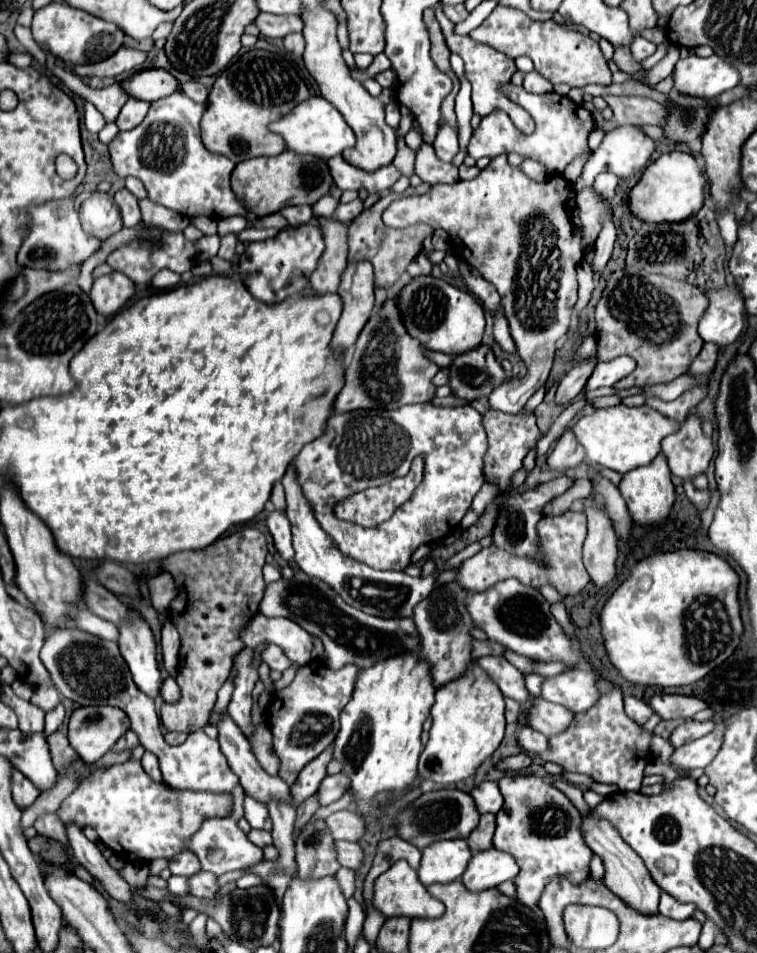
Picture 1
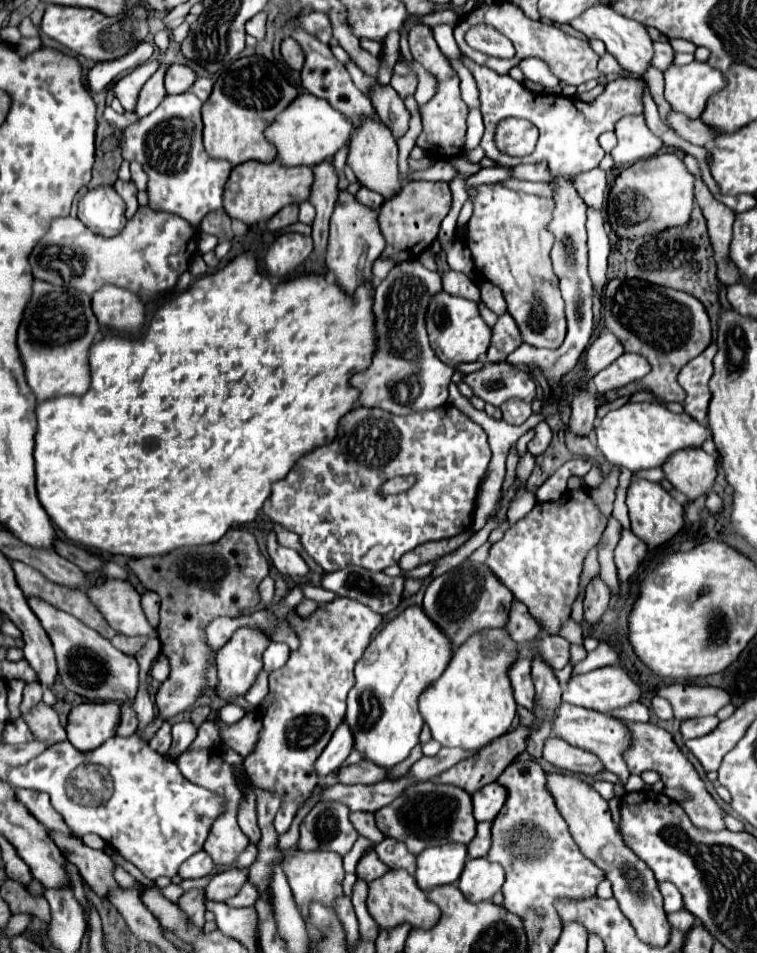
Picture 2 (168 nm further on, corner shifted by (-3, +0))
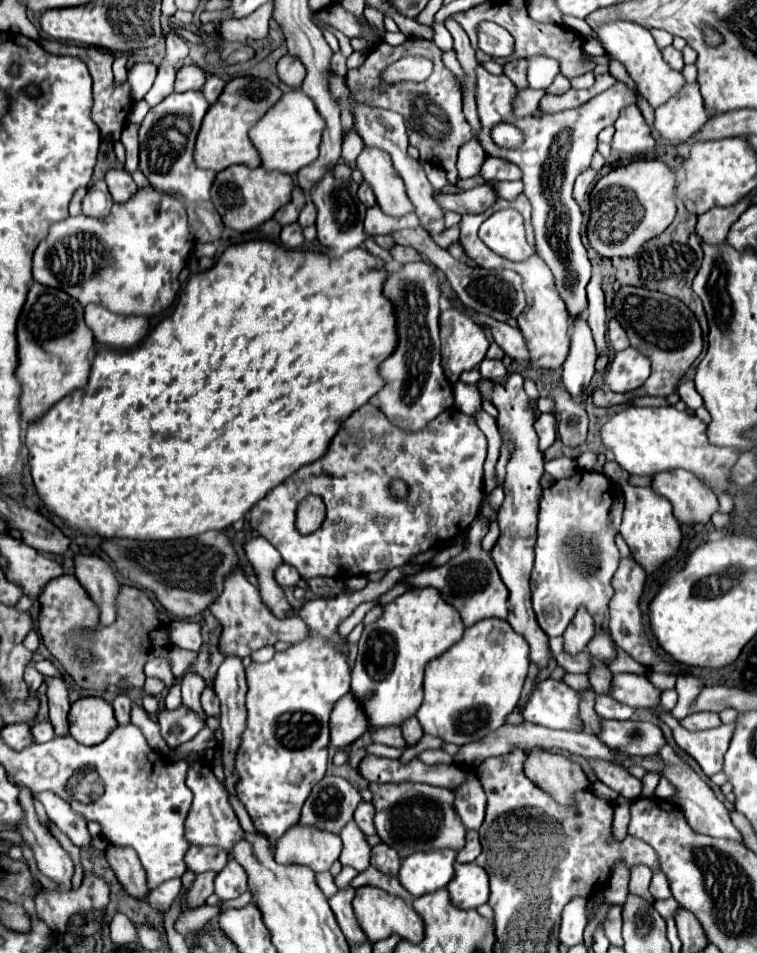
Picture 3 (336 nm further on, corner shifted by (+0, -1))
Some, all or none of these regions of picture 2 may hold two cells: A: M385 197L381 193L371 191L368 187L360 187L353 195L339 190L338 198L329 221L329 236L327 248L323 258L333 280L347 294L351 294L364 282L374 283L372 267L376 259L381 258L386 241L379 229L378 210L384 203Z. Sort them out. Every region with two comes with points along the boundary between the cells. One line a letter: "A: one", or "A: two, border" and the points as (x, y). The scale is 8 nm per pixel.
A: two, border (355, 195), (360, 202), (373, 208), (376, 212)

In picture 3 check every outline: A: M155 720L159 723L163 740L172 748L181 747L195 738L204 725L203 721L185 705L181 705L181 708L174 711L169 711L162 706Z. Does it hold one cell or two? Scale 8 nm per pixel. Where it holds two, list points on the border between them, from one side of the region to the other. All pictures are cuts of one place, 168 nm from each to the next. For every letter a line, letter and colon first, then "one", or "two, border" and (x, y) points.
A: one

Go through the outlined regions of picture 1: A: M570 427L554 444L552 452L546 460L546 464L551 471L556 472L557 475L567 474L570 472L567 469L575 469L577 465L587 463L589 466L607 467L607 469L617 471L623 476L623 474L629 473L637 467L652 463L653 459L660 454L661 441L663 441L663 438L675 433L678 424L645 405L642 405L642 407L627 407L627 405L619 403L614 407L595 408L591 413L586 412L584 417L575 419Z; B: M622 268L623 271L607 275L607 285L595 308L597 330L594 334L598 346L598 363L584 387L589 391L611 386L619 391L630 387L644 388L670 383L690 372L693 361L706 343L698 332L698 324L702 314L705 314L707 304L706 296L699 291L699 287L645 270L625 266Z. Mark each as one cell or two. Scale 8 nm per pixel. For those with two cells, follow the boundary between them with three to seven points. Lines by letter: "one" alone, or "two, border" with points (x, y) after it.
A: two, border (570, 428), (575, 440), (584, 451), (586, 462)
B: two, border (598, 360), (606, 361), (620, 355), (627, 355), (635, 362), (633, 370), (611, 385)

